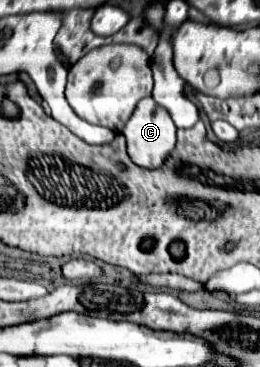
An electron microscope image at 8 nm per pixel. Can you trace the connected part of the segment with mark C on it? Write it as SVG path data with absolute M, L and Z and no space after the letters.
M146 97L146 99L142 99L142 103L138 103L138 107L134 109L134 113L128 119L128 123L126 123L122 133L124 133L126 143L128 143L130 159L136 165L148 167L148 169L160 167L162 159L166 159L166 155L174 149L174 143L176 143L176 125L172 123L168 111L158 107L152 101L152 97Z

